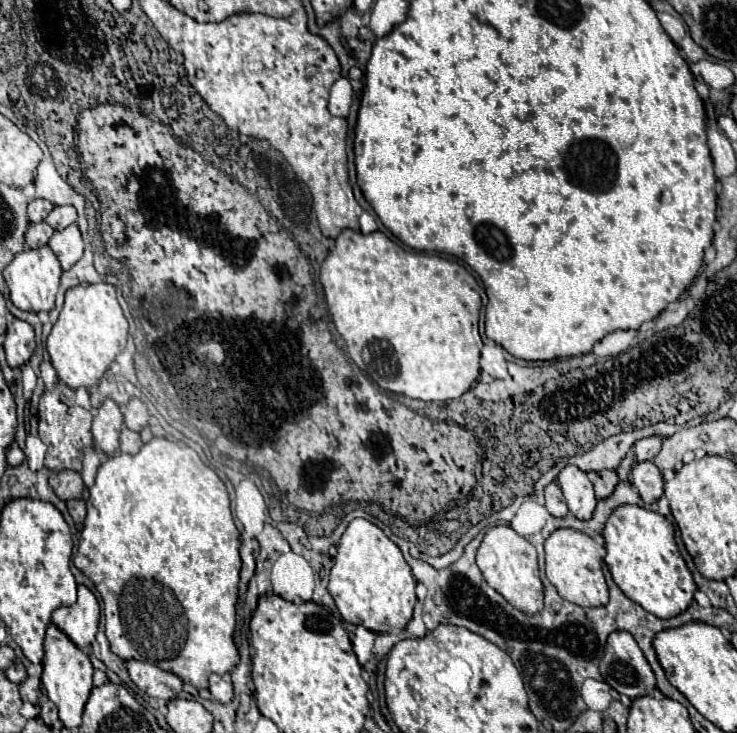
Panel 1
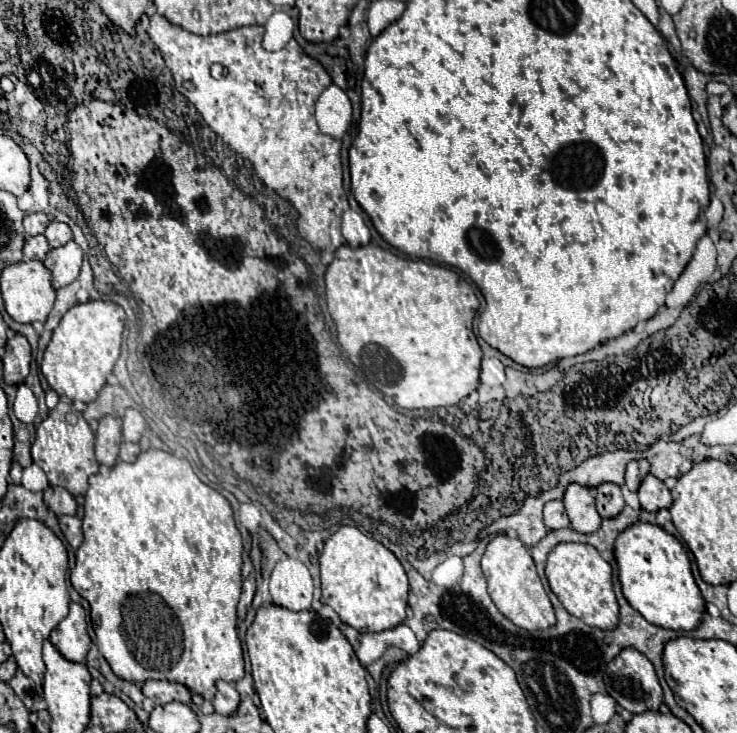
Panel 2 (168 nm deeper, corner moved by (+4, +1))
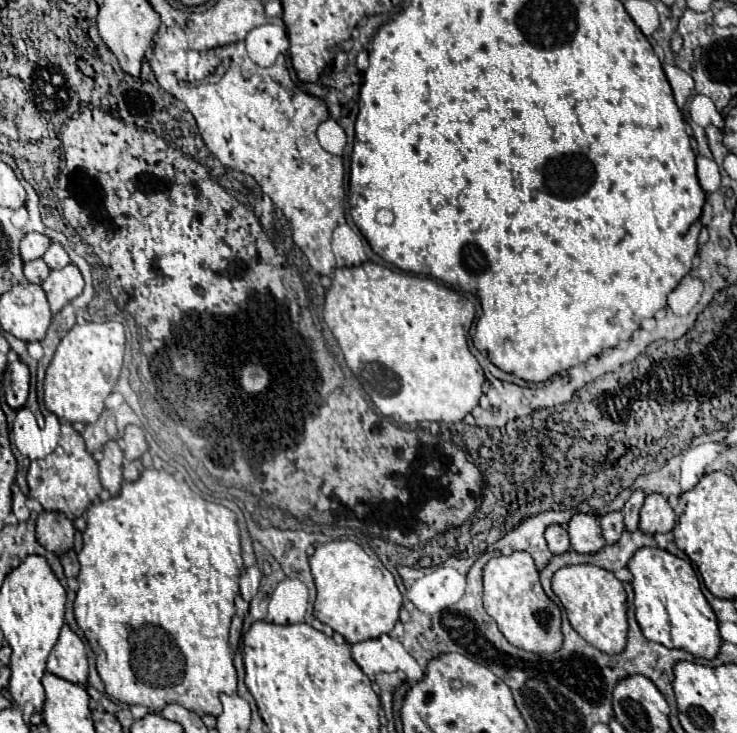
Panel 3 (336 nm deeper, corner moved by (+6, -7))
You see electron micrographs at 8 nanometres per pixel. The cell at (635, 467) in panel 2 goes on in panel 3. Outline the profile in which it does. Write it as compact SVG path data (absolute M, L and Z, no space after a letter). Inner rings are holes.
M635 490L635 492L631 494L631 498L625 502L625 508L621 510L623 516L625 516L625 528L627 528L629 532L637 530L637 526L639 526L639 512L641 512L643 500L645 500L643 490Z

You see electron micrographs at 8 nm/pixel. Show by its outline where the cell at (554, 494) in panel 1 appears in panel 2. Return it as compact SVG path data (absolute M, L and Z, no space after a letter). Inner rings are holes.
M559 500L547 502L547 504L545 504L545 510L543 510L543 520L545 520L545 526L547 526L549 530L567 528L567 526L569 526L569 518L565 516L563 502L559 502Z

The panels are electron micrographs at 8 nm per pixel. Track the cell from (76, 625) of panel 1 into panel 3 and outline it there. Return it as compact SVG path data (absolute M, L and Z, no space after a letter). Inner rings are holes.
M63 624L61 628L59 640L47 660L47 670L75 684L87 682L87 652L81 638L69 628L69 624Z

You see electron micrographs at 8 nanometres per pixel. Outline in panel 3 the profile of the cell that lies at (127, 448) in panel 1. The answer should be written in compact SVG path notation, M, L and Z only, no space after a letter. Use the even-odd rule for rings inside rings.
M141 460L125 462L125 464L123 464L123 478L125 478L125 480L137 480L139 474L141 474L141 470L143 470Z

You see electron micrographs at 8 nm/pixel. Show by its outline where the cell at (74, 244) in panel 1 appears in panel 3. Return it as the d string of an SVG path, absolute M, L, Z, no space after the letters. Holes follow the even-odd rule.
M67 264L65 268L51 270L47 280L41 284L51 304L51 312L59 312L63 306L71 302L71 298L81 294L83 284L85 284L83 276L79 268L75 268L75 264Z

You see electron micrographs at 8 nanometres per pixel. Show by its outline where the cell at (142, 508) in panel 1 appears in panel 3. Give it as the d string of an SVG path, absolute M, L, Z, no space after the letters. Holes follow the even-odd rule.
M145 468L135 482L123 482L121 492L117 496L111 496L109 500L97 500L87 508L87 528L83 532L83 548L79 552L79 576L77 576L77 598L73 602L73 612L77 618L79 628L83 630L95 658L97 658L97 672L101 680L105 682L107 694L125 702L125 704L141 704L151 708L153 712L159 712L165 704L177 702L185 706L187 710L203 714L217 716L221 712L219 694L235 694L237 692L237 670L233 664L233 654L229 646L229 626L231 618L235 614L235 594L239 592L239 574L245 568L241 558L241 542L239 542L239 528L235 514L225 508L223 504L207 502L197 492L193 492L185 480L177 480L173 474L165 470Z

